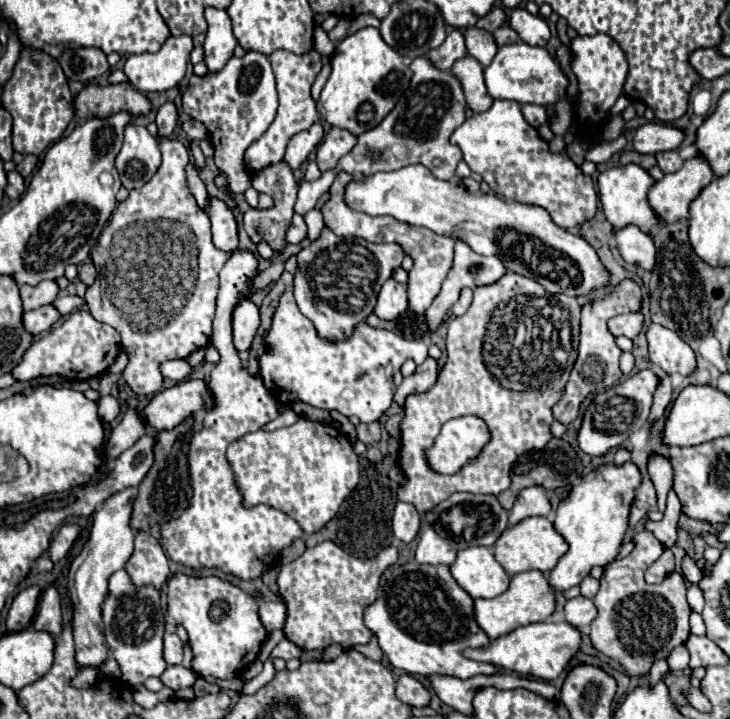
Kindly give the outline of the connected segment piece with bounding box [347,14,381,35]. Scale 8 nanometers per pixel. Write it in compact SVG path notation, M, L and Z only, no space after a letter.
M360 14L359 16L353 18L350 29L347 32L347 35L351 35L355 33L357 30L367 27L367 26L372 26L375 28L380 27L380 20L377 19L375 16L372 14Z

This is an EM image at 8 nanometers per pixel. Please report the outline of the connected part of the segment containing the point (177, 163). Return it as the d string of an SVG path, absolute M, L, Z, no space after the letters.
M165 138L161 144L163 162L155 176L141 188L129 192L127 200L119 202L97 246L91 252L101 278L95 288L87 288L85 302L95 320L113 326L121 334L123 350L129 358L121 378L135 394L151 396L161 390L161 364L175 358L187 358L191 352L205 348L211 338L211 322L215 316L215 298L219 290L219 270L229 254L221 252L211 242L211 222L197 206L187 186L187 146L179 140Z

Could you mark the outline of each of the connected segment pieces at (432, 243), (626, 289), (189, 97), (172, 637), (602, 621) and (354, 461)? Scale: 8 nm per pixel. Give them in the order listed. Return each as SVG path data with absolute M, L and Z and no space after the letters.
M341 172L333 186L331 186L331 198L329 202L325 202L323 206L323 218L325 218L325 226L331 228L337 236L355 236L355 238L363 238L367 242L397 242L403 246L405 254L409 254L413 258L413 268L409 272L409 281L407 283L407 295L409 308L417 314L423 314L431 302L435 300L435 296L441 290L441 284L453 264L453 238L445 238L435 234L433 230L427 228L415 228L409 226L405 222L399 222L391 216L367 216L363 212L355 212L351 210L345 202L343 202L343 188L345 184L351 180L351 174Z
M623 280L607 298L595 300L591 304L585 304L581 310L581 344L579 344L579 358L571 370L565 394L561 400L553 406L553 418L559 420L561 424L569 424L577 418L579 406L585 400L587 394L591 392L601 392L605 388L611 388L621 380L621 370L619 370L619 356L621 350L615 344L615 336L607 330L607 320L625 314L625 312L639 312L641 310L641 290L633 280Z
M247 52L243 58L231 58L221 72L209 72L205 78L191 76L189 88L183 94L183 112L207 126L211 134L209 140L215 148L217 168L227 176L229 190L243 194L251 186L253 178L243 154L249 144L267 132L277 114L275 76L267 56L259 52Z
M165 634L163 642L165 642L165 650L163 650L165 662L167 664L181 664L181 660L183 660L183 642L179 640L179 636L177 634Z
M641 530L633 538L633 550L627 558L611 562L603 576L601 588L593 602L599 610L591 622L591 642L605 656L617 660L629 676L647 674L653 660L667 658L671 650L689 638L691 608L685 600L685 580L667 576L661 584L647 584L643 574L647 564L653 564L663 554L663 544L649 532Z
M301 418L295 426L289 428L279 428L273 432L267 430L257 430L251 432L239 440L235 440L227 448L227 460L235 472L235 482L243 494L243 504L247 508L261 504L273 506L287 516L291 516L305 534L313 534L321 530L339 510L341 502L355 490L359 484L359 456L353 452L351 442L343 432L329 424L313 422L307 418Z

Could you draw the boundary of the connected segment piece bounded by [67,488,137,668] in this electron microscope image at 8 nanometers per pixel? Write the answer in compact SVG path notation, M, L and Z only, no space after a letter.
M125 488L113 496L109 496L103 506L93 514L93 526L89 532L89 540L85 542L81 554L73 560L67 576L67 584L71 590L71 600L75 604L73 610L73 638L77 650L77 664L81 668L101 666L107 660L105 638L101 632L101 604L107 596L107 578L125 566L129 556L133 554L133 538L135 530L129 526L133 500L137 498L137 488Z

